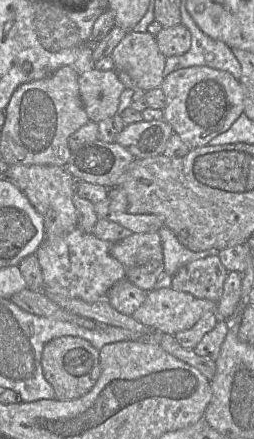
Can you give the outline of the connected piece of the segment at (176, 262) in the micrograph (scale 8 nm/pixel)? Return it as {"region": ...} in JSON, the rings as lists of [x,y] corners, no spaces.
{"region":[[[161,227],[158,231],[161,239],[164,272],[165,275],[172,277],[180,267],[200,258],[210,255],[217,255],[218,250],[209,249],[200,252],[194,252],[180,244],[174,233],[167,227]]]}

